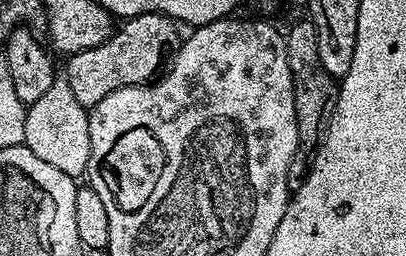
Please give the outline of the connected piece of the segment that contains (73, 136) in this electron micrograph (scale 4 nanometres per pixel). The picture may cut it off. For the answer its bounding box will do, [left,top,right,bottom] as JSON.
[24,79,90,178]

